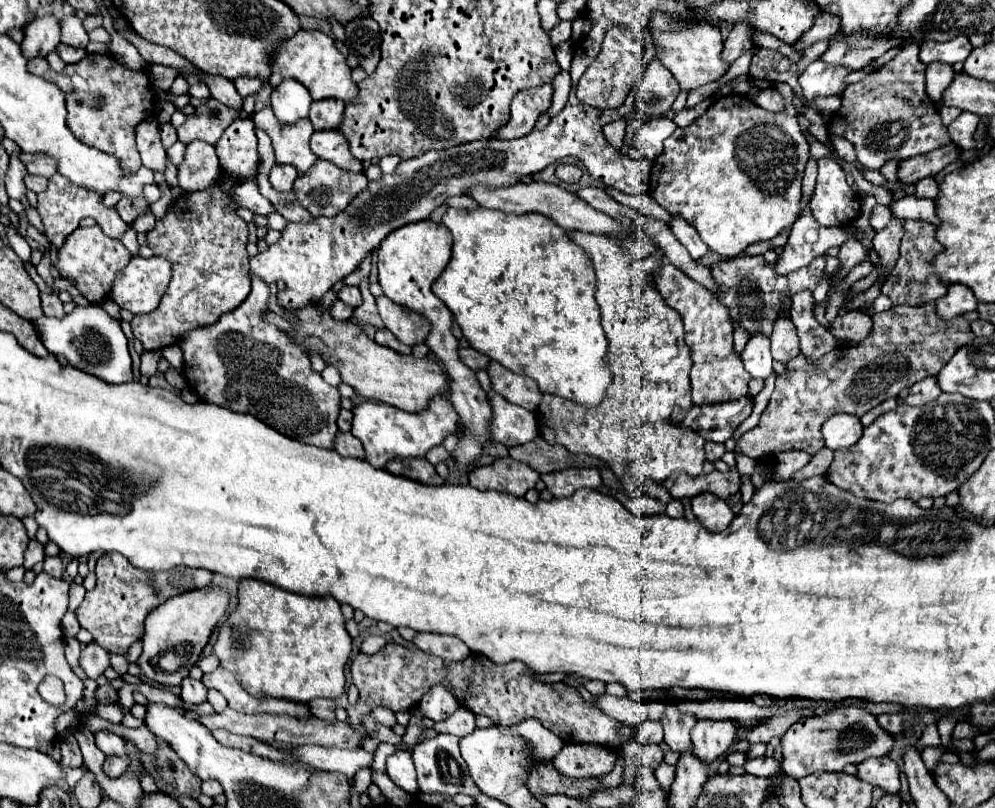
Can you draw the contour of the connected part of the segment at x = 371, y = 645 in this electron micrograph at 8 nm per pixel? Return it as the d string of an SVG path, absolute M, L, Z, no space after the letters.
M365 637L365 641L363 641L363 645L361 645L361 653L365 653L365 655L375 655L375 653L379 653L383 647L385 647L385 639L383 637Z

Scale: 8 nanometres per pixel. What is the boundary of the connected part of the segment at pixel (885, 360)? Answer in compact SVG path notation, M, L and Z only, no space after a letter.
M931 303L919 307L895 305L889 311L877 313L873 315L871 335L857 347L837 347L817 363L805 361L803 355L789 361L789 373L777 377L771 401L761 413L759 425L741 437L735 451L743 451L753 459L793 449L815 455L824 447L821 427L827 417L833 413L863 417L869 409L889 397L899 397L901 391L907 391L927 375L937 375L941 365L945 365L961 345L973 341L973 337L965 317L955 317L949 323L941 321Z

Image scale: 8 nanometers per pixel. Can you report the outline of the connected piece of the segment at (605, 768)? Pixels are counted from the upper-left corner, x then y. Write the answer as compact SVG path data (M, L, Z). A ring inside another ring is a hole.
M565 745L565 749L553 759L553 767L569 779L589 779L603 773L611 773L617 755L613 749L601 745Z

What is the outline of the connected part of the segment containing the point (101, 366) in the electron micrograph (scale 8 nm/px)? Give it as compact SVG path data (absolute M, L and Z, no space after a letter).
M77 305L63 319L43 315L35 321L35 329L47 351L53 355L63 355L75 369L81 369L113 385L129 383L133 379L127 337L123 335L119 321L109 317L101 305L87 305L87 307Z

